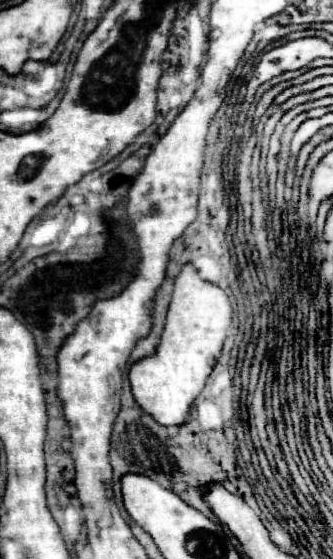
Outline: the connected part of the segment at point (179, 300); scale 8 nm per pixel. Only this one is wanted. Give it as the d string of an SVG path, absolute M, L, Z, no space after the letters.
M185 264L175 278L175 290L167 312L165 330L155 356L135 362L129 382L137 404L161 426L183 426L191 416L195 398L213 372L231 326L229 296L215 284L205 282L191 264Z

